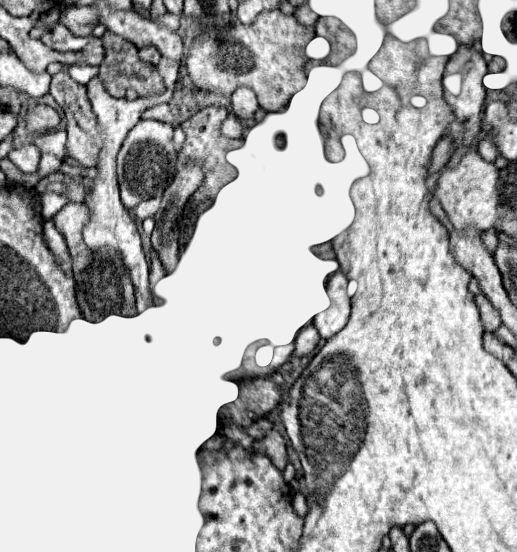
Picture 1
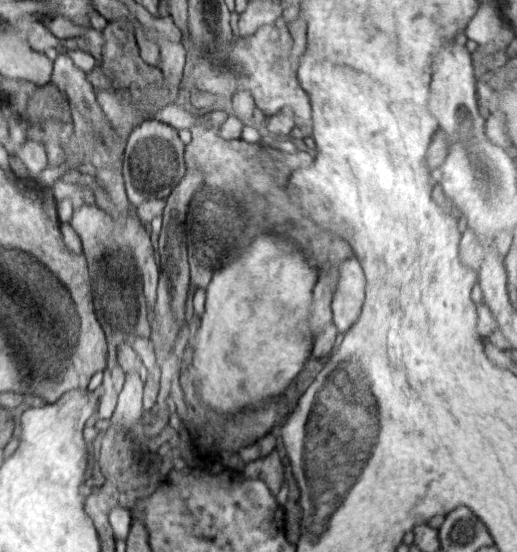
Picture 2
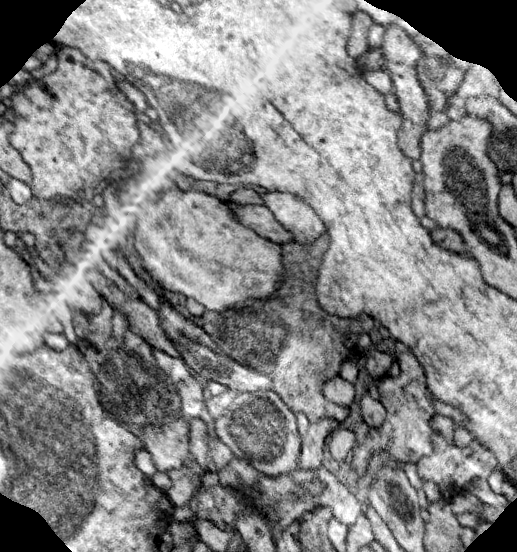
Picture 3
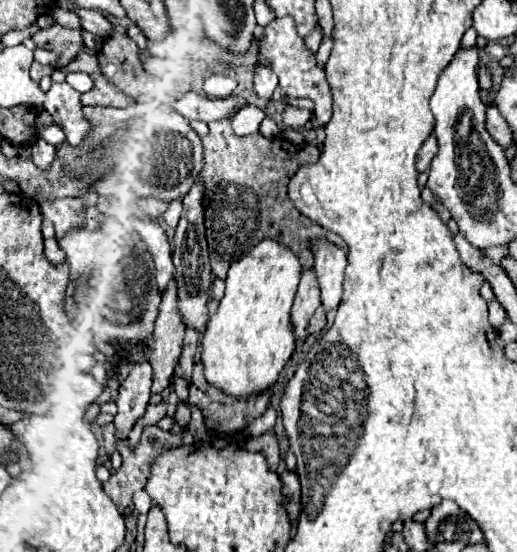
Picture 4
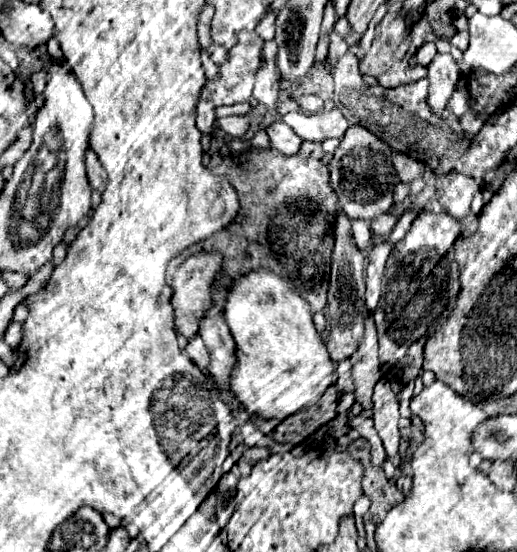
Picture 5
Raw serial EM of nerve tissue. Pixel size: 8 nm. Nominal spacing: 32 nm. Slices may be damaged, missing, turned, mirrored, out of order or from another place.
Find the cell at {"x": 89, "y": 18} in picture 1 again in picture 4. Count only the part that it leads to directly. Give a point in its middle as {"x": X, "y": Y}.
{"x": 67, "y": 43}

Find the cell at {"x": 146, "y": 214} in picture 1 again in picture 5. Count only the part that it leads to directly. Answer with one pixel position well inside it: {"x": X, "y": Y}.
{"x": 383, "y": 225}

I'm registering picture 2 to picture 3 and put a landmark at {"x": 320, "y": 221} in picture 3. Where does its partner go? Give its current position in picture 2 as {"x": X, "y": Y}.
{"x": 359, "y": 270}

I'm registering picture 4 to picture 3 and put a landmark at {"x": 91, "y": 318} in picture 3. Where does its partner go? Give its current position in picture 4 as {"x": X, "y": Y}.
{"x": 131, "y": 362}

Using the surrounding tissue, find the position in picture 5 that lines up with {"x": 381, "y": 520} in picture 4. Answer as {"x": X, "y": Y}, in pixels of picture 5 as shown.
{"x": 149, "y": 525}

